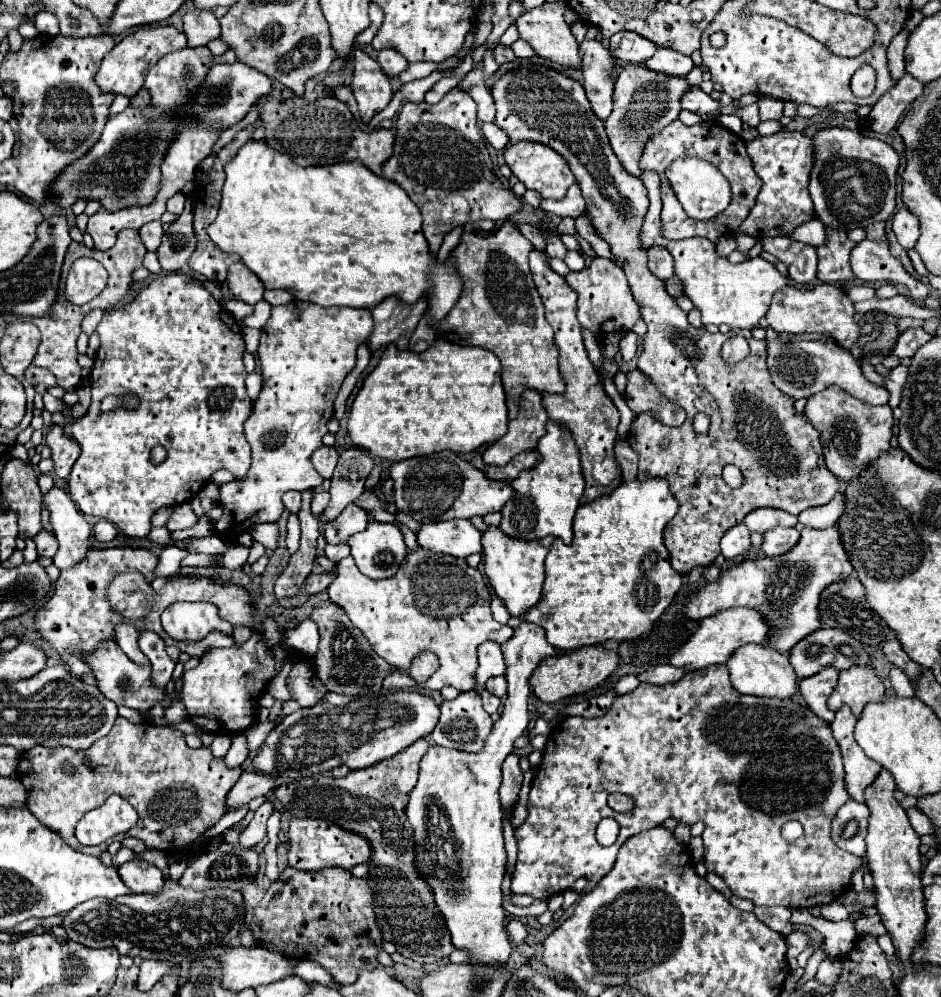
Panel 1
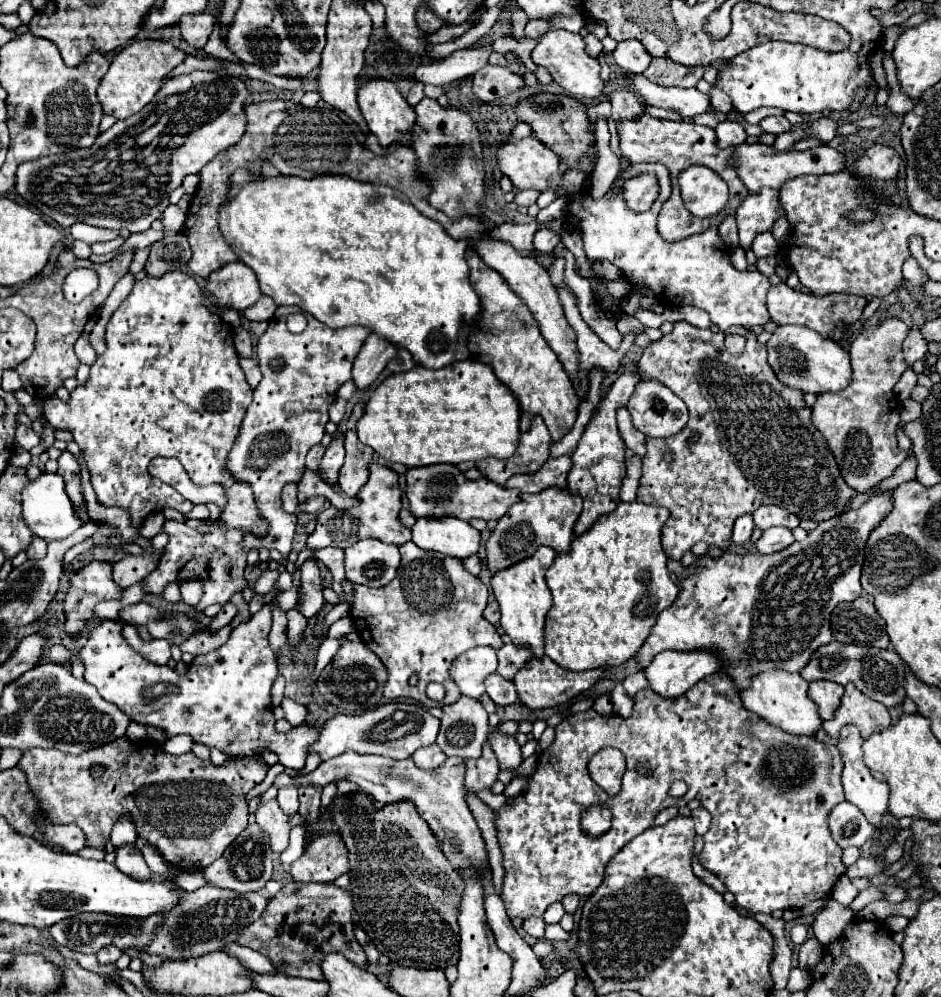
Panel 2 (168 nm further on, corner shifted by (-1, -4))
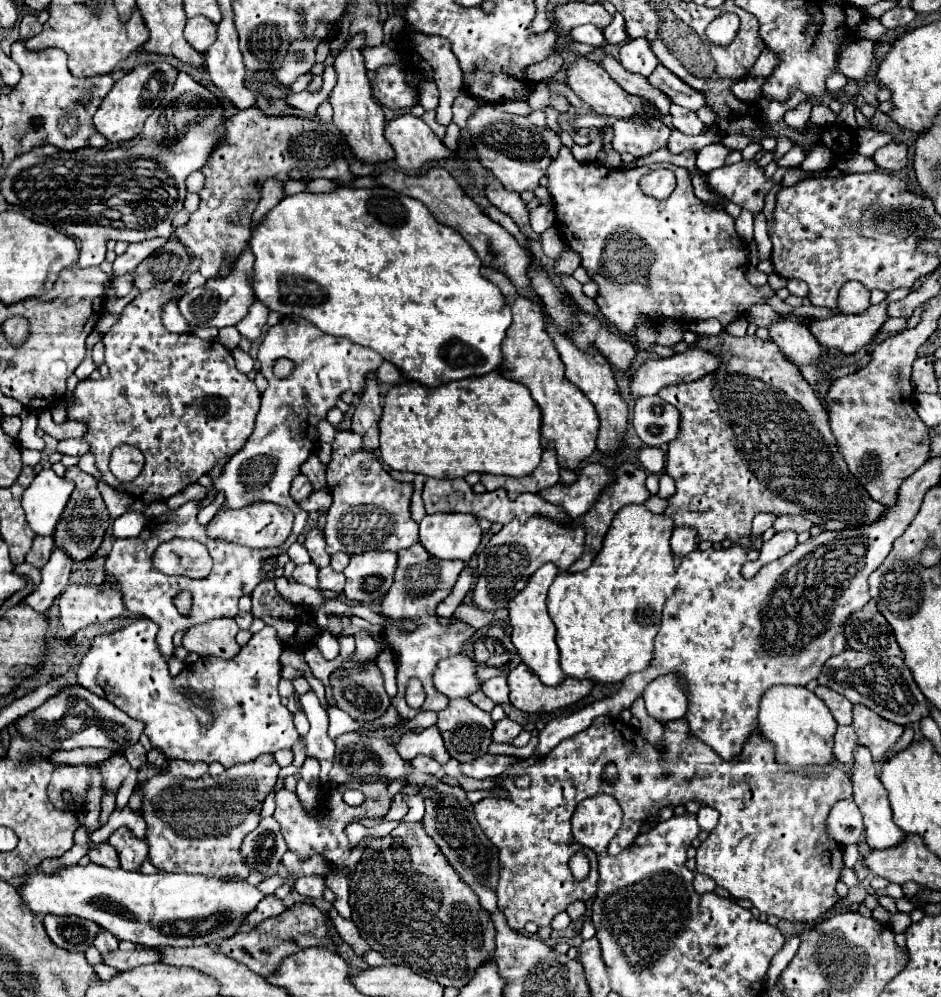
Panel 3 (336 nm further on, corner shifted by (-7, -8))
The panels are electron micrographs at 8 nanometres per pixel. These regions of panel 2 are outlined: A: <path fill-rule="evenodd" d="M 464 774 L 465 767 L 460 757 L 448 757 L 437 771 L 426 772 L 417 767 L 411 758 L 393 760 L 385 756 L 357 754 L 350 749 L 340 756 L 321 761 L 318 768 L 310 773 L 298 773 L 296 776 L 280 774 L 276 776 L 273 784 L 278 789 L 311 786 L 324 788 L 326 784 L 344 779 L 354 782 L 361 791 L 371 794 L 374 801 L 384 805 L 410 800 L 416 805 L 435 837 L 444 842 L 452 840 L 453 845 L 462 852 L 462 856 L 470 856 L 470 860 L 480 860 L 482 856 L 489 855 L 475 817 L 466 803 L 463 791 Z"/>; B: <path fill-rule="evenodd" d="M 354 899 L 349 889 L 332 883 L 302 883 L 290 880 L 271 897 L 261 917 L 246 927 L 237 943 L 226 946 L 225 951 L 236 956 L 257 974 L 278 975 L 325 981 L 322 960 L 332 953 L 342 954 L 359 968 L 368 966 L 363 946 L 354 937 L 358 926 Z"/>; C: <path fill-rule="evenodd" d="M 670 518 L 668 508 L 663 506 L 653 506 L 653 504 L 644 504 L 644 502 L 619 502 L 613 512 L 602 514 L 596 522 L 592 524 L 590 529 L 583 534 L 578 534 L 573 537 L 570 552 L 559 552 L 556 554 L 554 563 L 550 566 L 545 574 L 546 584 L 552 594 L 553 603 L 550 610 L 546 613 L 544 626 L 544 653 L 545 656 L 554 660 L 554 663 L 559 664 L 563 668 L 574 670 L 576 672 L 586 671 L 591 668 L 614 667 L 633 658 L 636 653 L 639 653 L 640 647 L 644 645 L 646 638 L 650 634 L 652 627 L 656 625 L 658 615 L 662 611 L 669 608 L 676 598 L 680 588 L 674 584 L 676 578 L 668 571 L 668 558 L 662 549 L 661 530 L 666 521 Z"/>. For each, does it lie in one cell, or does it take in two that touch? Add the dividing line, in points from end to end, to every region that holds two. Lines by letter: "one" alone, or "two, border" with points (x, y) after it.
A: one
B: two, border (236, 943), (261, 952), (277, 967), (279, 972)
C: one

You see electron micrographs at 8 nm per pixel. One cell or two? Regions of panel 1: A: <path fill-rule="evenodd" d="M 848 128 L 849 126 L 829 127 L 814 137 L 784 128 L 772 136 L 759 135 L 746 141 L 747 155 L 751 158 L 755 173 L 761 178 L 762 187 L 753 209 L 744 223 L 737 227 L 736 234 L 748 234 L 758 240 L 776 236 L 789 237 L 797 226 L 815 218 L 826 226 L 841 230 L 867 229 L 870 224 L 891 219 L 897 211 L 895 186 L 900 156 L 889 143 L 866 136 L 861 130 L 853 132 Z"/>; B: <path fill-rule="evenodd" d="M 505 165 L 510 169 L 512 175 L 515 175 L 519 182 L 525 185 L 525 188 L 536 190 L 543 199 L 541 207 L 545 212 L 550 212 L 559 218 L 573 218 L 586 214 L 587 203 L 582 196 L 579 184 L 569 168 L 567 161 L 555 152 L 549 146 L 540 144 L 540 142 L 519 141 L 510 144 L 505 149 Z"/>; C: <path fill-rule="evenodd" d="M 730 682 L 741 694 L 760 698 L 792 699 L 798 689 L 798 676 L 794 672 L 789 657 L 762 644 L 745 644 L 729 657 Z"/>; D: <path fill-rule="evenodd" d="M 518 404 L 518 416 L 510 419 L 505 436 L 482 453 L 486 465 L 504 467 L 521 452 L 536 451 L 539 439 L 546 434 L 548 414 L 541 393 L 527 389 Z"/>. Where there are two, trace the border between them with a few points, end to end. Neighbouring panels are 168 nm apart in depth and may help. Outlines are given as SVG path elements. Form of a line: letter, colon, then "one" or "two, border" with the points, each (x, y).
A: two, border (812, 137), (813, 164), (809, 172), (807, 188), (816, 217)
B: two, border (575, 183), (566, 190), (561, 198), (557, 200), (543, 199)
C: one
D: one

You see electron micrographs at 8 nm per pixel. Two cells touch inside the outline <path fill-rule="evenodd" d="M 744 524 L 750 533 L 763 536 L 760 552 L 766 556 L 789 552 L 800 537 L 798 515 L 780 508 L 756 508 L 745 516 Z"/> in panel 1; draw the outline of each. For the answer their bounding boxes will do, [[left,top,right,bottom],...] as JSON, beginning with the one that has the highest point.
[[744,508,798,534],[761,526,800,556]]

